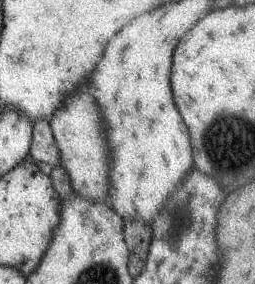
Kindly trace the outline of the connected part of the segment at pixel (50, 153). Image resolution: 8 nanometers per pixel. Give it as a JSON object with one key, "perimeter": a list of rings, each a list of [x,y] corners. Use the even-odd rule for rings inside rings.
{"perimeter":[[[38,119],[32,125],[32,136],[29,147],[29,155],[32,161],[48,164],[50,167],[59,166],[58,147],[52,136],[48,121]]]}

